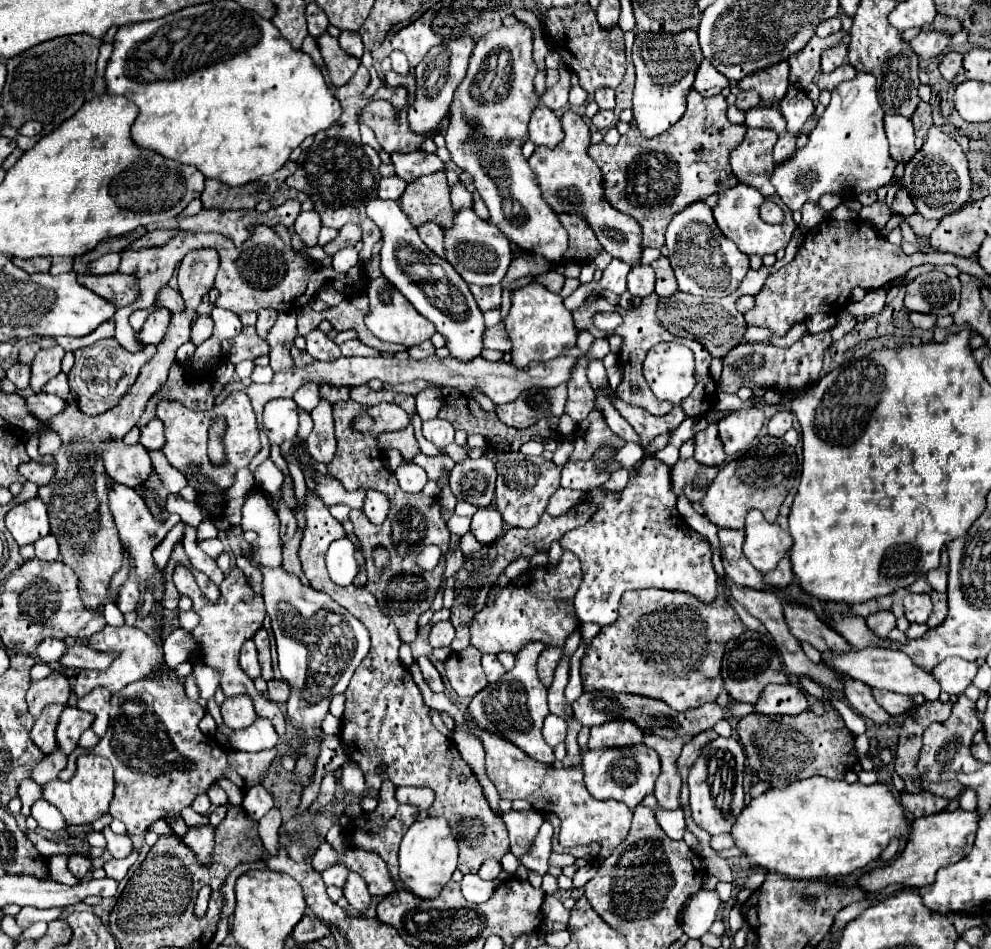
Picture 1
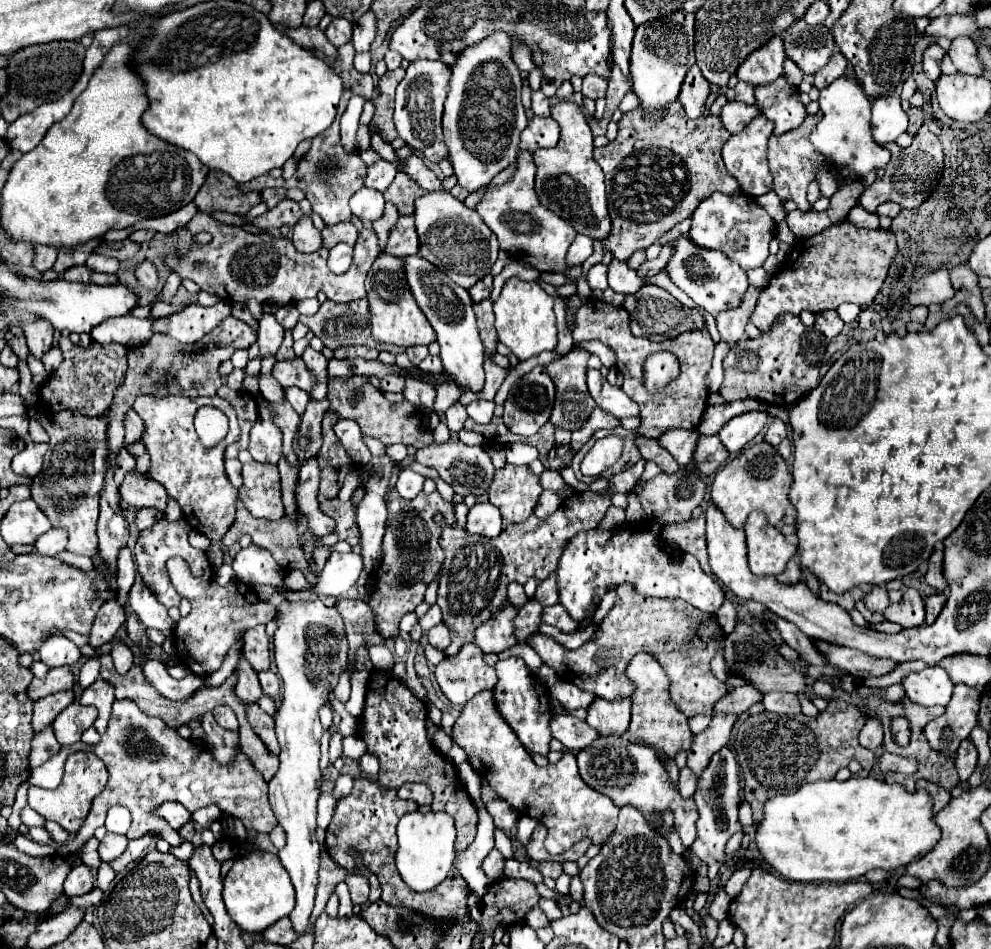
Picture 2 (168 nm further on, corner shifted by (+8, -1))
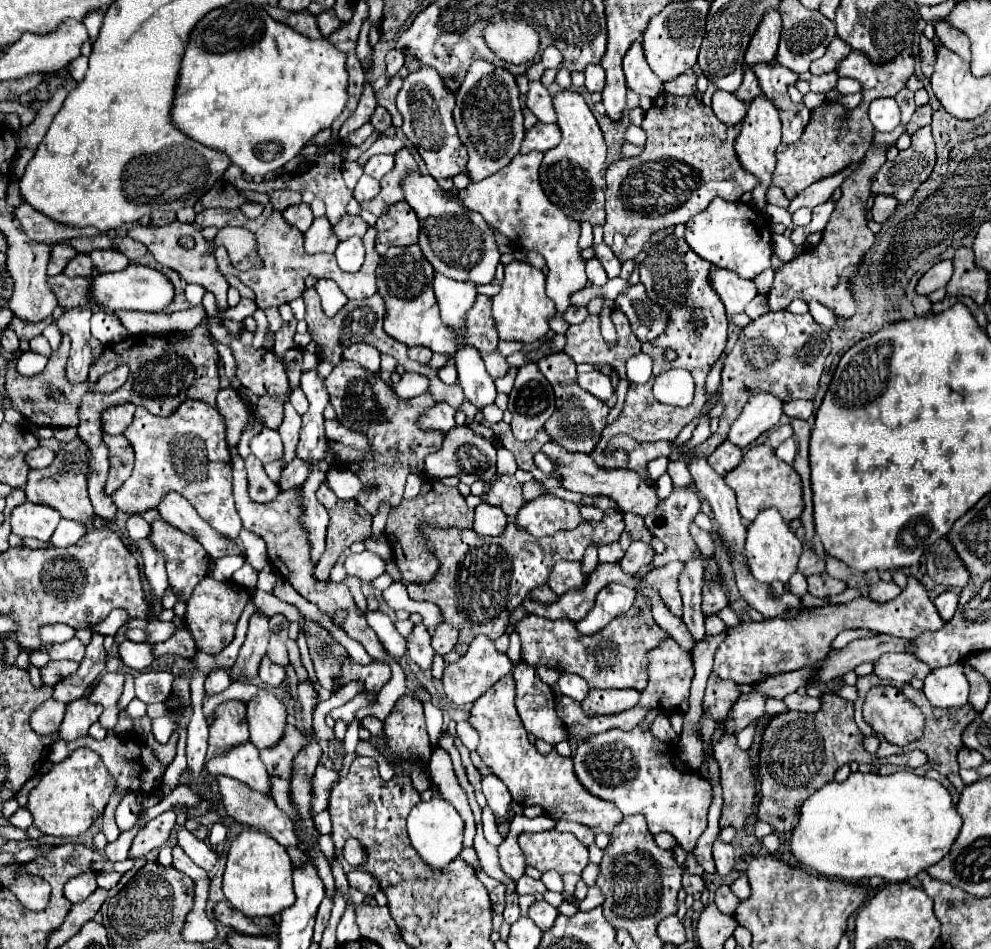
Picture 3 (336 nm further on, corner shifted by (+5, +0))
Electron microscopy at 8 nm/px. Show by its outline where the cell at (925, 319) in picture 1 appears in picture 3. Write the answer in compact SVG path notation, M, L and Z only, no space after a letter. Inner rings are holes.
M915 295L913 305L915 305L915 315L929 315L931 313L931 301L925 295Z

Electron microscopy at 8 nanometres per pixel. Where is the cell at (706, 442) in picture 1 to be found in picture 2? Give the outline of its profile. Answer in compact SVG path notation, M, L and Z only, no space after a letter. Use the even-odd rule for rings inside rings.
M702 436L698 438L696 450L694 450L694 464L696 468L704 474L710 476L714 474L720 466L724 466L724 462L728 460L728 450L722 446L722 442L718 440L718 436Z

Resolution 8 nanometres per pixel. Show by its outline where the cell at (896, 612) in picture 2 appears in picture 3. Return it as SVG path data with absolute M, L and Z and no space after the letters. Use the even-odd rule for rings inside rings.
M907 577L907 587L899 597L877 603L871 597L863 595L849 603L841 605L823 605L813 609L799 611L793 619L765 619L761 623L741 621L737 627L725 629L725 639L719 643L715 651L713 673L721 679L731 679L735 683L759 683L771 675L803 669L807 665L815 665L815 661L823 661L831 649L831 641L843 629L867 629L875 633L887 633L903 639L917 639L927 631L939 631L945 621L939 617L933 601L929 599L925 587L917 577Z

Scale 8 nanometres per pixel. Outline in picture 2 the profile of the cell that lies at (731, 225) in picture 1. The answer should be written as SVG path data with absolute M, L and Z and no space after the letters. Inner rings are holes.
M714 192L710 198L700 202L700 206L692 214L692 226L688 236L698 244L714 250L722 250L730 260L738 262L742 270L752 270L764 264L768 258L768 244L774 238L776 222L768 216L768 212L744 192L720 194Z

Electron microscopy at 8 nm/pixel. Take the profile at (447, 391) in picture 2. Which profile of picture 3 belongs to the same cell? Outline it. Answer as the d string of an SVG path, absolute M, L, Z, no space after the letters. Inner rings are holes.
M435 403L429 409L429 413L427 411L423 413L423 417L419 419L419 425L425 431L439 431L439 433L445 435L455 425L453 415L455 415L455 409L451 405L447 405L447 403Z

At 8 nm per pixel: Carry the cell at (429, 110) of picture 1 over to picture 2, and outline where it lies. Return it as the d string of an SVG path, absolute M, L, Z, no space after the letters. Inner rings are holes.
M420 60L412 62L406 70L404 80L396 88L396 108L394 108L394 124L398 130L398 136L412 146L414 150L420 150L426 158L432 162L438 162L440 158L446 158L446 146L442 138L442 106L448 94L448 82L450 82L450 66L442 60Z

